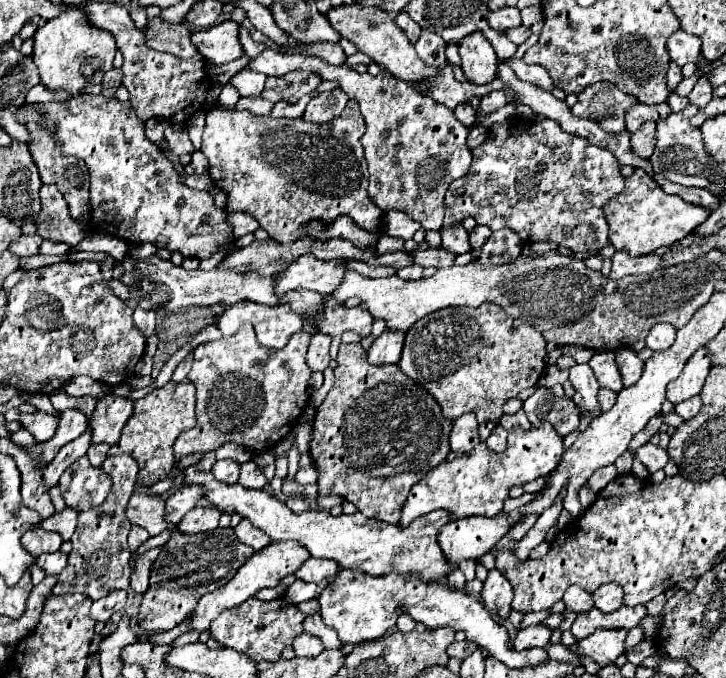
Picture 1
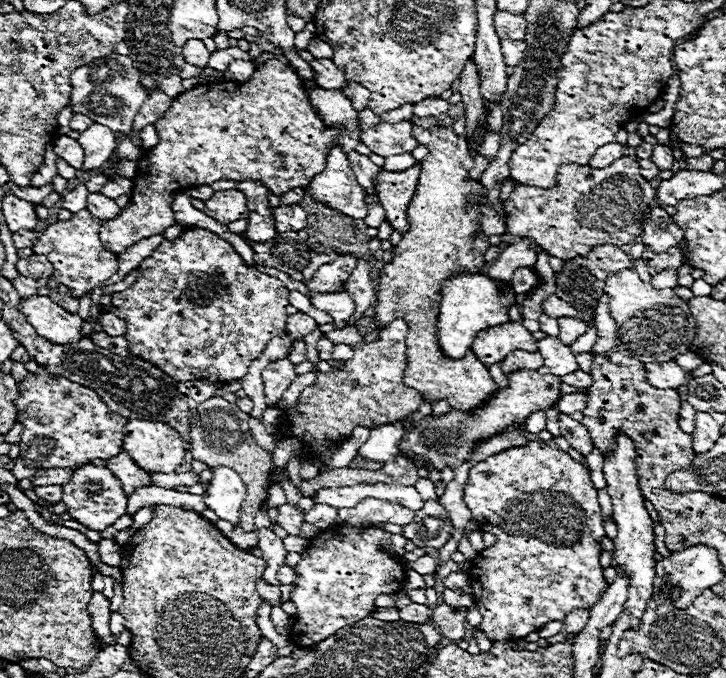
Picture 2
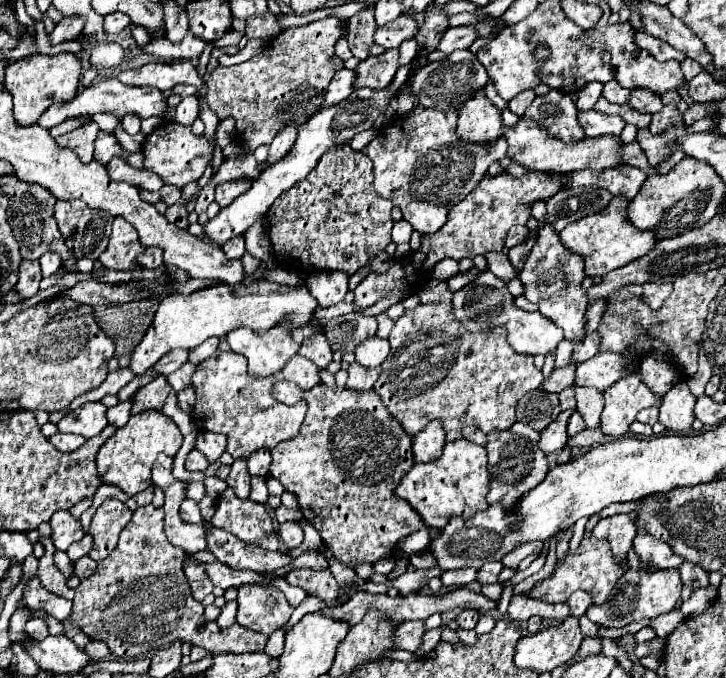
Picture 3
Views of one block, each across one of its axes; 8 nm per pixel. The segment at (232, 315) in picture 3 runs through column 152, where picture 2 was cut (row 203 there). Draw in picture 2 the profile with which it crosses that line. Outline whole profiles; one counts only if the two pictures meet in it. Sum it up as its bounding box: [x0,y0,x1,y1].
[306,146,366,218]

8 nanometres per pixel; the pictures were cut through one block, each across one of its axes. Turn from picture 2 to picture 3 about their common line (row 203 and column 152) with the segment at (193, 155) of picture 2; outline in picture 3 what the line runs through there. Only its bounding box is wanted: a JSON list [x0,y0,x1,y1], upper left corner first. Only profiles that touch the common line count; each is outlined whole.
[142,122,212,188]

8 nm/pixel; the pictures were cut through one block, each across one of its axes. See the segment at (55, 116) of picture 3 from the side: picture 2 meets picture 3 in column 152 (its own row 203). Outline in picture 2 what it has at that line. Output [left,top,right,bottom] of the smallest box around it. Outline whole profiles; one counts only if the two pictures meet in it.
[86,192,120,220]

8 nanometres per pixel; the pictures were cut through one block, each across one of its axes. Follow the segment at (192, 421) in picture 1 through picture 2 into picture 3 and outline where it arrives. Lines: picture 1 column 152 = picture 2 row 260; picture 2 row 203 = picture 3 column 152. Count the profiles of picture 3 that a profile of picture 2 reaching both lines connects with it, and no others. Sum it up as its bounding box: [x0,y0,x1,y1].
[96,410,182,496]

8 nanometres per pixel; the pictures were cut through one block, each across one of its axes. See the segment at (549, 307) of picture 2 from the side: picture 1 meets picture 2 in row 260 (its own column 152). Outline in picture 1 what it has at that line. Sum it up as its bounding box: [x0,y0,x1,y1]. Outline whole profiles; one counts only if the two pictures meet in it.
[138,528,254,632]

